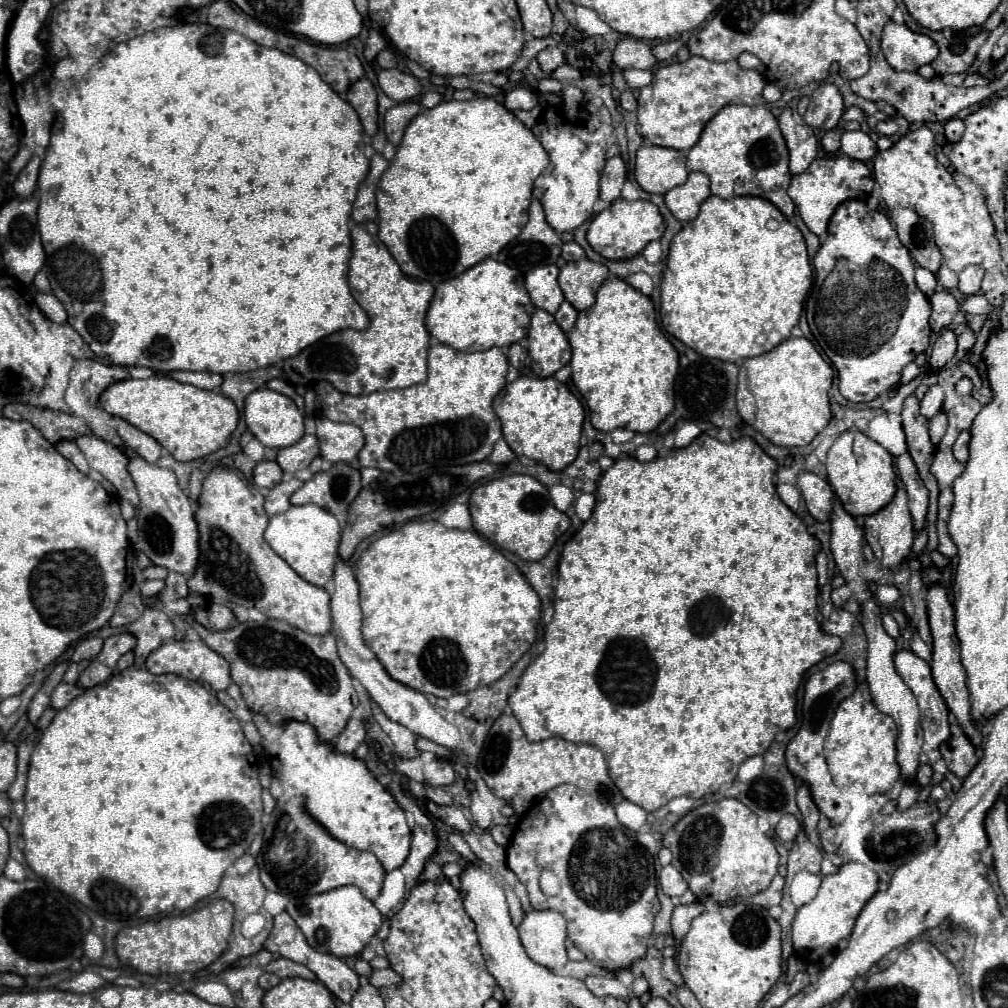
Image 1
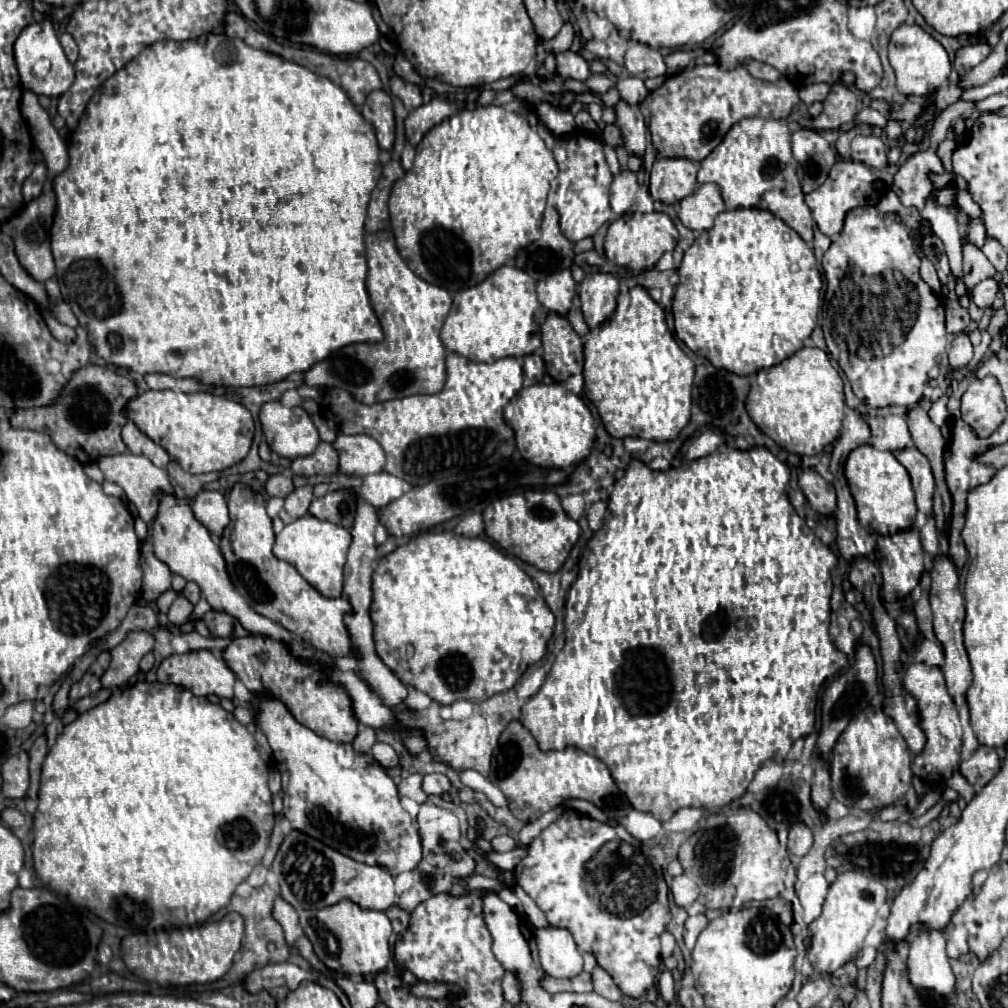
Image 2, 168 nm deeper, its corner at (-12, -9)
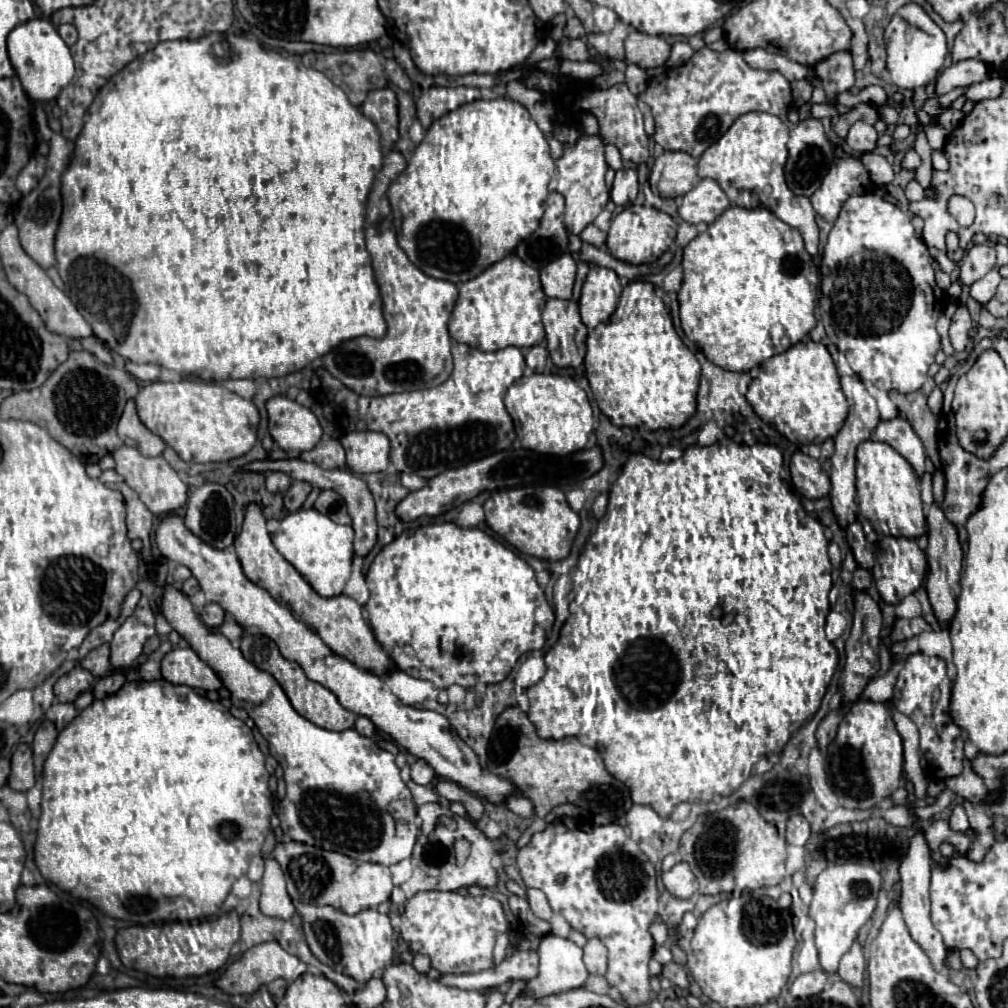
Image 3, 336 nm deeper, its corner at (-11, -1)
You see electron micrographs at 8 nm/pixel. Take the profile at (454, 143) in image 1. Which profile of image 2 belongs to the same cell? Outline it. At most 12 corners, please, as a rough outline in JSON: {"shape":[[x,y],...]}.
{"shape":[[497,105],[435,125],[389,211],[451,293],[541,235],[557,163]]}

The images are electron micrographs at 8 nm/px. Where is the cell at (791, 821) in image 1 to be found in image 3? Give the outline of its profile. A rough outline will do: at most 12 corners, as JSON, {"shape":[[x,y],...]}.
{"shape":[[792,815],[786,829],[790,845],[806,845],[810,825],[802,815]]}

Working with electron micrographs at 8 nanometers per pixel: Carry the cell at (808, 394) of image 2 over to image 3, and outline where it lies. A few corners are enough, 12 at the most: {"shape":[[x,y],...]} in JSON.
{"shape":[[812,339],[762,363],[746,399],[800,445],[848,415],[838,369]]}

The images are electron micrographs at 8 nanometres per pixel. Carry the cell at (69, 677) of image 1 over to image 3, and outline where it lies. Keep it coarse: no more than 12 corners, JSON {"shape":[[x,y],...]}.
{"shape":[[78,665],[58,679],[54,693],[72,703],[94,683],[94,675]]}

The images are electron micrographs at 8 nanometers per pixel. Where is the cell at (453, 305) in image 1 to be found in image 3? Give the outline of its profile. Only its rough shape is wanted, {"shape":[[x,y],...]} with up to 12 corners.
{"shape":[[508,255],[458,289],[450,337],[544,341],[538,269]]}

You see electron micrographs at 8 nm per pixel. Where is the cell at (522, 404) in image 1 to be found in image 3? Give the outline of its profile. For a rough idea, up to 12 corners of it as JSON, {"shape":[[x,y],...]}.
{"shape":[[570,375],[520,377],[504,405],[522,447],[586,447],[594,414]]}

